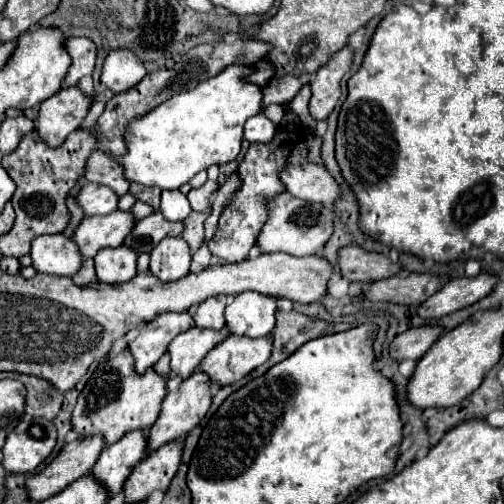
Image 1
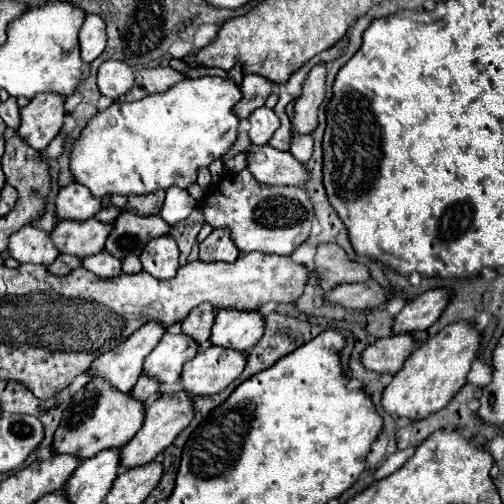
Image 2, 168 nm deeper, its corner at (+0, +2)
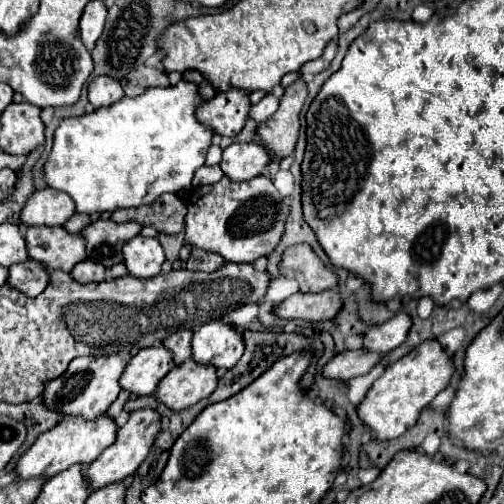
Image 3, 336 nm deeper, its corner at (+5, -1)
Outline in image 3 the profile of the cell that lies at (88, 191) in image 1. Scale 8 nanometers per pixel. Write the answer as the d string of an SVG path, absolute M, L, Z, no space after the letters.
M34 191L22 211L20 211L20 223L24 225L64 225L74 215L74 201L68 195L62 195L62 191Z

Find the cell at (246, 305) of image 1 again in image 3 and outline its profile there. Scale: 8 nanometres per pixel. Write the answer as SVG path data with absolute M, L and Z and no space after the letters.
M222 321L204 323L192 337L192 359L200 365L212 365L218 371L234 367L242 353L242 335Z

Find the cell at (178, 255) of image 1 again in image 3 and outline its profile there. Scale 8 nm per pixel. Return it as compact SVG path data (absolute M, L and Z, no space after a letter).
M136 235L134 239L130 239L122 247L122 255L124 255L122 263L126 265L128 273L132 277L142 277L142 279L156 277L166 259L158 239L142 237L142 235Z

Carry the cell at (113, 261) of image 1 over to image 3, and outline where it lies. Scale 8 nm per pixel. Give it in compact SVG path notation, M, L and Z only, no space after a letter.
M86 259L86 261L80 261L78 265L74 265L74 269L70 271L70 277L84 285L84 283L94 283L94 281L106 279L104 273L106 273L106 267L102 269L102 267L98 267L98 263L90 263Z

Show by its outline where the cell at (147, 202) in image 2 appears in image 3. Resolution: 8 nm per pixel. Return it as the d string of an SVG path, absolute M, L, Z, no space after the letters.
M162 195L158 203L136 207L136 209L118 209L112 213L112 221L126 223L136 221L140 225L152 225L158 233L178 235L184 229L184 217L188 209L186 203L176 195Z

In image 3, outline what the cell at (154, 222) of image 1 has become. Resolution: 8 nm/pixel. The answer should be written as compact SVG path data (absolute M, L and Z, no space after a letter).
M98 219L86 225L80 235L86 239L86 255L94 263L102 263L106 269L122 261L122 245L140 233L138 223L114 223Z

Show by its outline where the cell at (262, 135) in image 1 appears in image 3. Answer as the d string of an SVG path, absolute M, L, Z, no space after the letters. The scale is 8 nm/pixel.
M266 93L264 99L260 99L252 109L250 109L250 117L256 121L256 123L262 123L266 121L276 109L278 109L278 97L272 95L272 93Z

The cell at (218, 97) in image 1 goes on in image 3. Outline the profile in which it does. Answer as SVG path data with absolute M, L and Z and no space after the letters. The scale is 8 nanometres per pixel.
M190 81L178 85L158 87L142 93L140 97L124 97L108 109L96 109L88 115L62 119L54 131L54 145L44 163L44 181L50 189L64 191L76 203L76 213L102 213L116 211L122 207L140 207L154 203L162 193L176 193L190 187L192 175L204 165L206 149L210 147L212 131L200 125L194 117L196 105L200 103L198 87Z

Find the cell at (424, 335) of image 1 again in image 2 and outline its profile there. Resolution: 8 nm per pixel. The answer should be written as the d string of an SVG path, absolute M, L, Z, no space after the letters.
M395 334L389 338L375 340L365 352L363 352L363 364L369 370L375 372L389 372L395 374L403 368L405 360L411 356L411 352L417 348L417 342L411 334Z

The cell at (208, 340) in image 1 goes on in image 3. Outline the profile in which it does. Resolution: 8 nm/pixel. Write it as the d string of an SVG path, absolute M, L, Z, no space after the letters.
M160 343L148 349L140 349L136 357L130 359L118 383L124 391L132 395L150 395L158 381L174 367L170 351Z

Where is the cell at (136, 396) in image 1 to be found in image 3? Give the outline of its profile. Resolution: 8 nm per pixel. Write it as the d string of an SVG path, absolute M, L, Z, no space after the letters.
M102 415L94 421L84 421L82 417L64 417L54 429L42 433L36 443L24 453L20 455L20 459L16 461L16 479L32 479L32 477L44 477L50 479L54 475L58 475L60 471L64 471L66 467L72 467L76 463L88 465L90 461L94 461L112 441L116 435L116 423Z

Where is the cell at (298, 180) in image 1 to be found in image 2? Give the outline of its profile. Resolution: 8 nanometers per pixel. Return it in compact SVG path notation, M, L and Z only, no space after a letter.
M249 148L249 172L263 184L271 186L303 186L309 172L291 152L267 148Z

